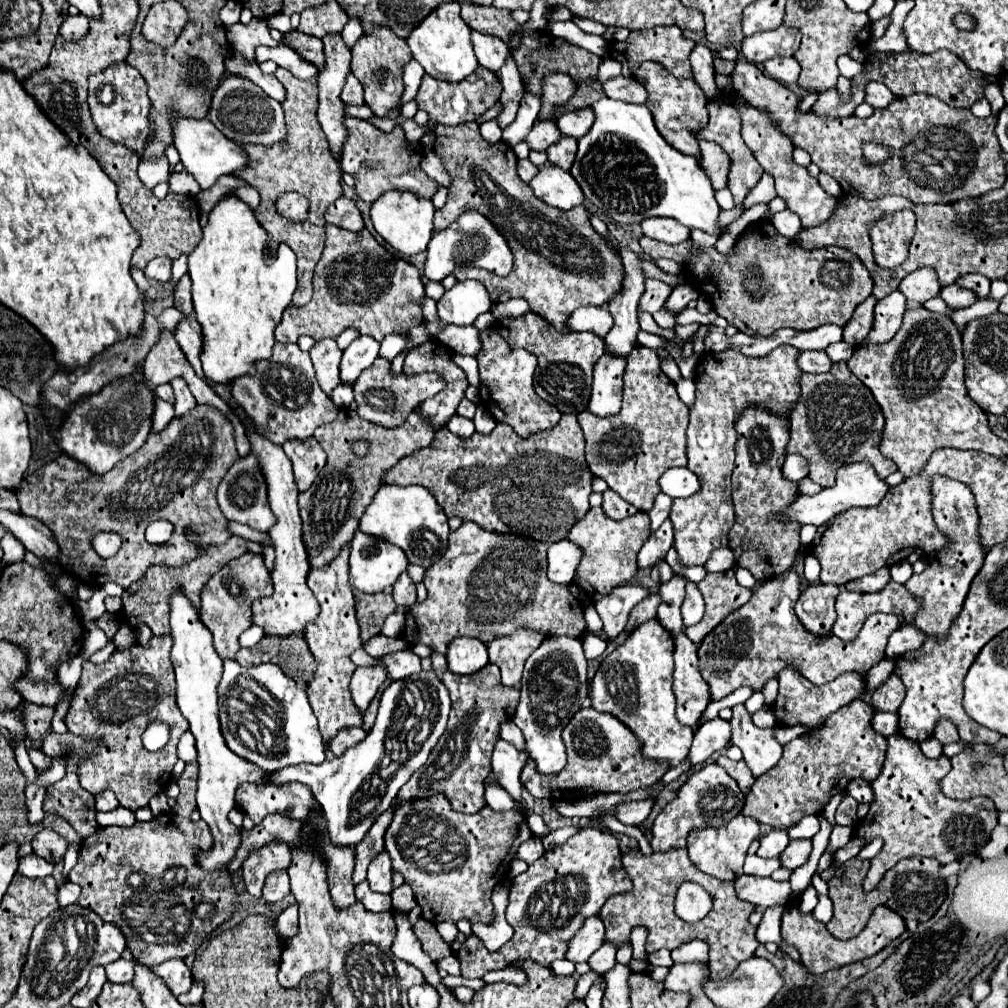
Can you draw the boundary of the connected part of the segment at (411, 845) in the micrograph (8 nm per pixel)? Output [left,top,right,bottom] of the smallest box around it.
[386,795,532,925]

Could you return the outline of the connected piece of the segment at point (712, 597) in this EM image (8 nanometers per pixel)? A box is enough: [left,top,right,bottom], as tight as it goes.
[684,569,752,645]

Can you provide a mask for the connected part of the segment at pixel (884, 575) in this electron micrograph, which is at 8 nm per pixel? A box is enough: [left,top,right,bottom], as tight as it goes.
[846,569,890,593]

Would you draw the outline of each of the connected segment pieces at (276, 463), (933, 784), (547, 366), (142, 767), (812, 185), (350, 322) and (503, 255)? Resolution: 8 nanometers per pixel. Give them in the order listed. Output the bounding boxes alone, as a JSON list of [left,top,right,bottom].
[[246,425,320,635],[856,735,998,893],[496,313,604,413],[64,635,188,811],[734,97,836,227],[276,225,424,343],[424,209,514,281]]

